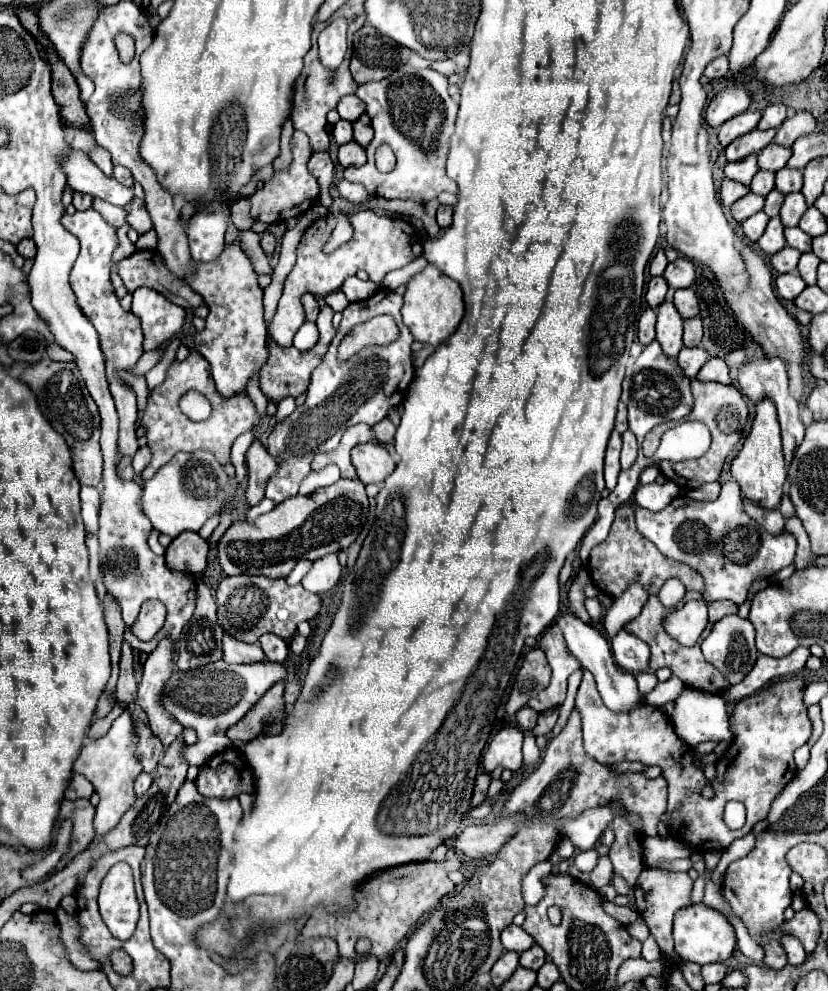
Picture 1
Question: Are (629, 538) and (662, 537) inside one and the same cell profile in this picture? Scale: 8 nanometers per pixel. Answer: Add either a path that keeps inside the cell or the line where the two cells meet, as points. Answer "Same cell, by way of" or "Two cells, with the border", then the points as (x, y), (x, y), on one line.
Two cells, with the border (634, 508), (636, 528), (644, 538), (655, 544), (656, 548), (664, 556), (676, 560), (676, 562), (687, 564), (702, 575)

